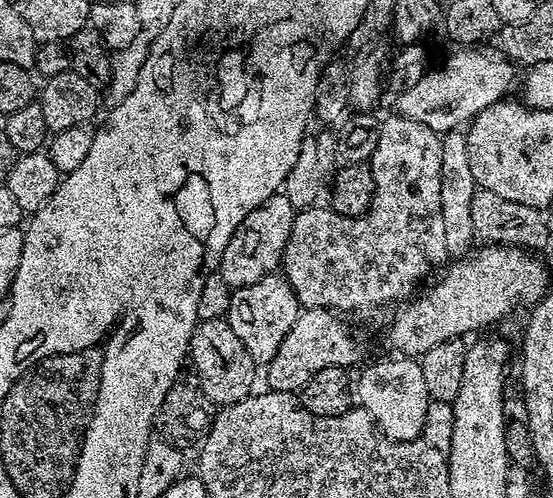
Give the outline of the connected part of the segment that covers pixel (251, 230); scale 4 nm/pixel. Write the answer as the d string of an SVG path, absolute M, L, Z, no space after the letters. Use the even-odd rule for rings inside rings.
M277 194L266 198L262 206L250 210L250 214L242 218L238 230L234 230L234 238L230 238L226 250L222 250L222 262L218 269L220 276L226 278L233 290L271 276L281 267L297 211L297 205L293 204L289 196Z

